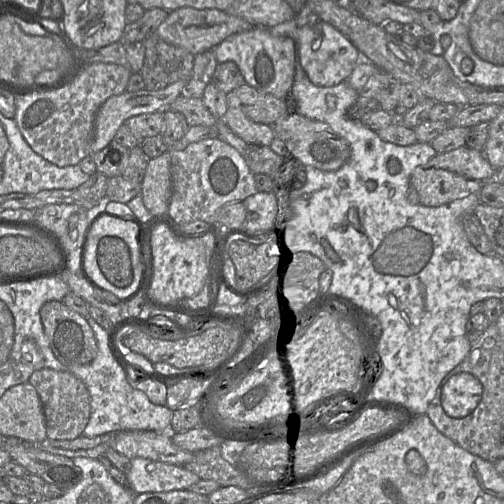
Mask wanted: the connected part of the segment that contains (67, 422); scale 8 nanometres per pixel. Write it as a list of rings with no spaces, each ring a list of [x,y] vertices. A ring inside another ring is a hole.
[[[43,368],[33,372],[28,382],[40,397],[48,439],[73,440],[83,434],[90,419],[90,395],[81,380],[69,372]]]

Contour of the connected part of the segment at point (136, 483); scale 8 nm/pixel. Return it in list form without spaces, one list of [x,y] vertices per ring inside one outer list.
[[[136,457],[131,459],[127,487],[134,494],[186,490],[200,480],[185,466]]]

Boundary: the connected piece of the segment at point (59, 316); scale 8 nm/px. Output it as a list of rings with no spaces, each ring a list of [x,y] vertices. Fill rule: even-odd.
[[[52,300],[43,304],[40,317],[50,347],[62,364],[85,365],[96,358],[97,340],[83,316]]]

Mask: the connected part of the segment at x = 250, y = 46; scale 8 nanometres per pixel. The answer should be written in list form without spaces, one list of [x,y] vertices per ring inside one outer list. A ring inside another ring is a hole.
[[[253,27],[233,34],[219,43],[213,52],[218,63],[234,62],[247,85],[277,98],[289,98],[297,61],[296,43],[289,37],[271,35],[269,29]]]

